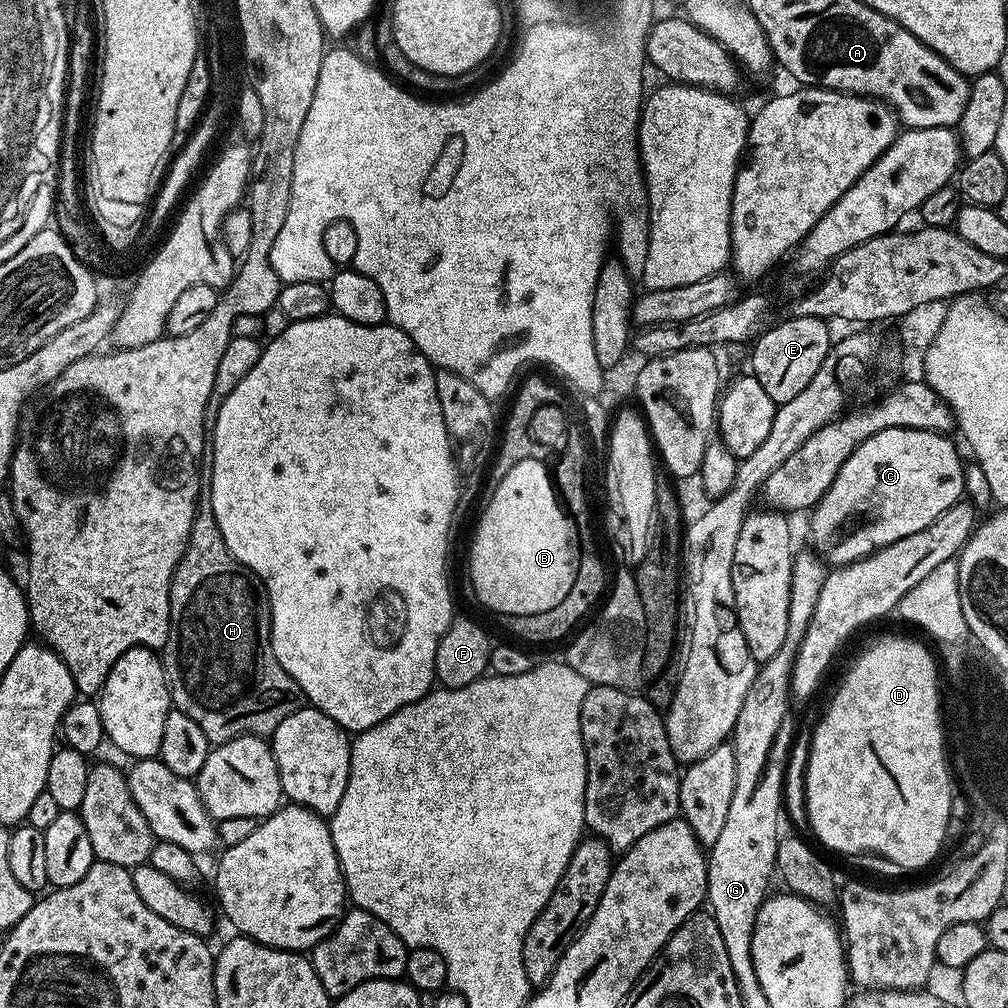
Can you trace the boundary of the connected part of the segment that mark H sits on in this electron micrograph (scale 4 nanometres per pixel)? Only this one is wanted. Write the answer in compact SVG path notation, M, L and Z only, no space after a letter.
M236 337L226 346L222 358L218 358L218 370L214 373L214 386L210 389L210 398L206 398L206 414L202 414L202 458L200 459L200 485L196 499L196 513L190 526L188 544L184 547L182 558L170 582L170 622L172 629L166 646L162 649L164 677L168 680L168 690L175 711L194 718L202 734L206 734L209 745L225 744L239 736L271 737L272 731L285 718L290 718L305 703L304 691L282 670L278 658L274 658L272 649L272 619L268 594L263 583L249 568L239 564L228 553L214 519L212 509L212 463L214 462L214 426L222 402L250 374L250 369L258 363L261 341L254 337Z

